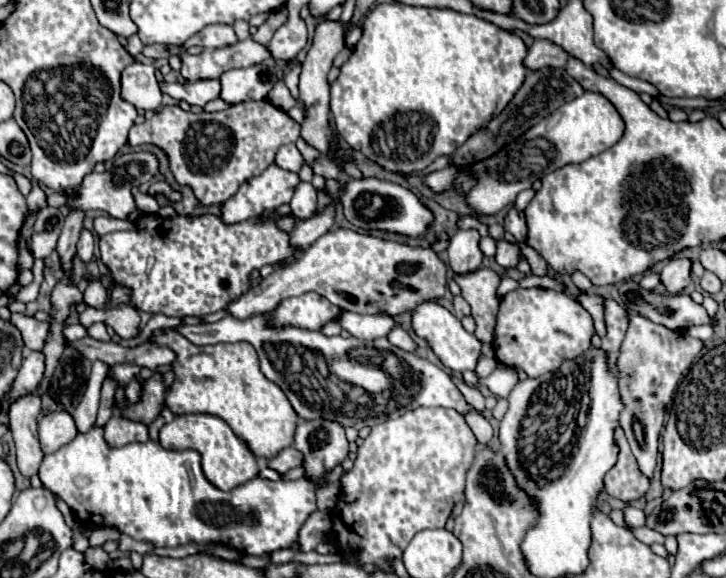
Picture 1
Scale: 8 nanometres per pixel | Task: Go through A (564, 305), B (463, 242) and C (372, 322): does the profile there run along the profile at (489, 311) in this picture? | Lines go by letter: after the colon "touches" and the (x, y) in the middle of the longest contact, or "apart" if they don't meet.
A: touches (495, 321)
B: touches (467, 272)
C: apart

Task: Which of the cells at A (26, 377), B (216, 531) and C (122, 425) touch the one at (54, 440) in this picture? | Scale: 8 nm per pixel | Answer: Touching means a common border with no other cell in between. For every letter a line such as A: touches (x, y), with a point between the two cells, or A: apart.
A: apart
B: touches (63, 445)
C: apart

